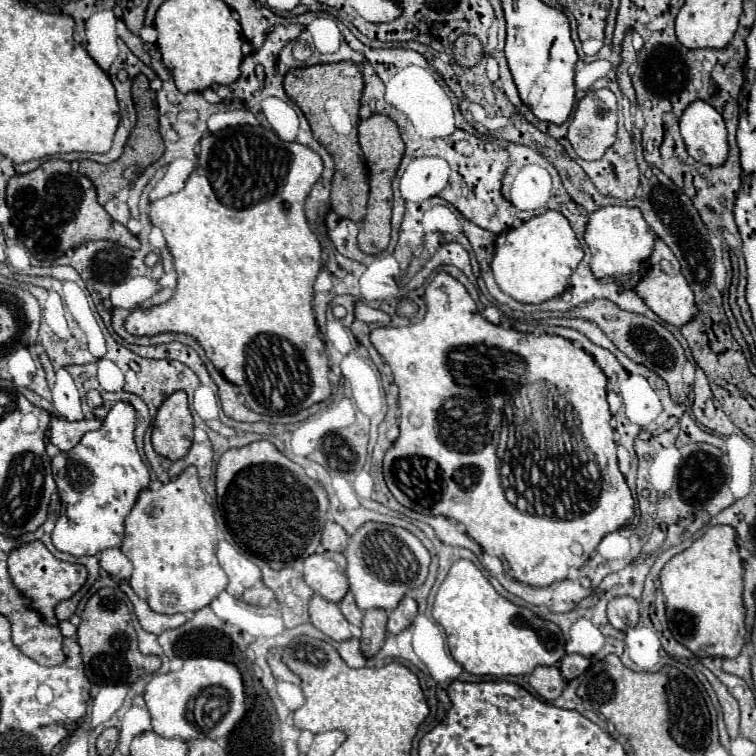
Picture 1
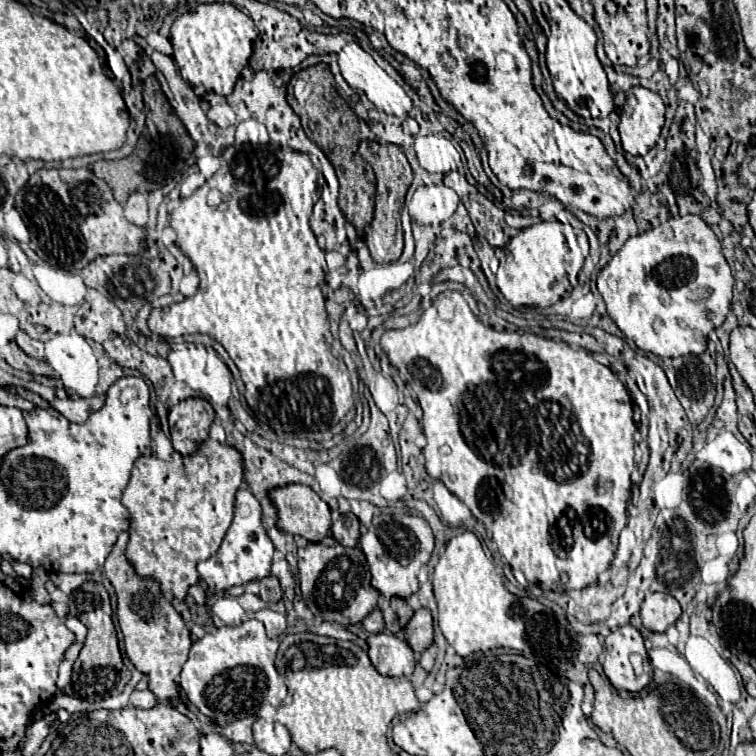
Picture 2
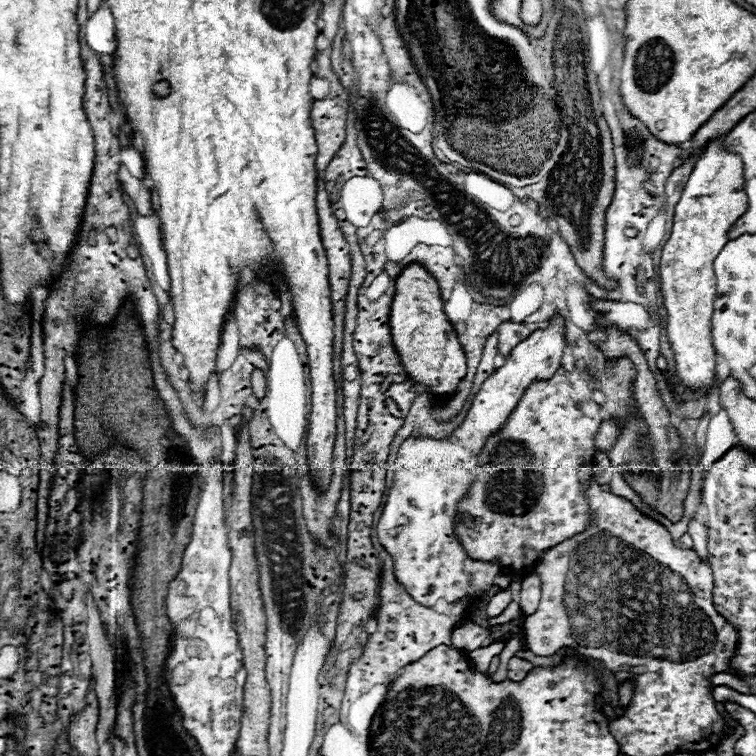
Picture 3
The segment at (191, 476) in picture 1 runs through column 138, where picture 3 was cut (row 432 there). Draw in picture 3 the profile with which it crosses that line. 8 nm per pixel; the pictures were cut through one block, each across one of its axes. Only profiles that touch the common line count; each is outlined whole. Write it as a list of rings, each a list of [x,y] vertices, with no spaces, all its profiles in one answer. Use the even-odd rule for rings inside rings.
[[[560,366],[552,378],[534,380],[504,426],[486,440],[482,452],[478,454],[478,476],[468,494],[460,500],[460,518],[456,518],[460,544],[472,560],[498,562],[508,570],[530,572],[542,552],[590,526],[590,508],[584,484],[594,476],[594,470],[589,465],[596,454],[594,436],[602,424],[600,404],[592,400],[596,390],[592,386],[594,378],[586,378],[578,366],[570,372]]]

